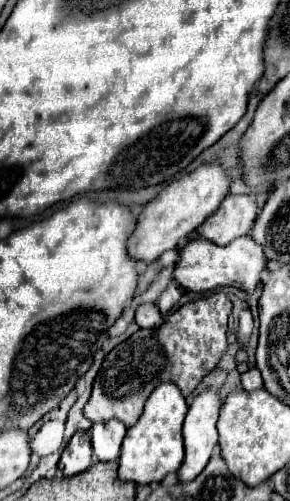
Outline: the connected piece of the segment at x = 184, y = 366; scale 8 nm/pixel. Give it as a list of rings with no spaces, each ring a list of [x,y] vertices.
[[[224,292],[192,300],[172,312],[160,328],[138,330],[118,344],[102,362],[94,380],[92,396],[84,406],[84,416],[92,422],[120,420],[130,428],[142,414],[152,390],[162,382],[174,382],[184,396],[192,394],[198,382],[216,368],[226,352],[226,330],[232,302]]]

